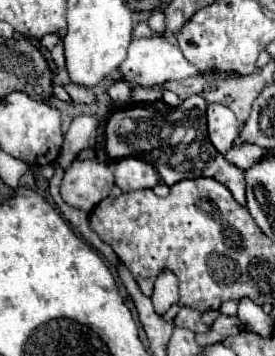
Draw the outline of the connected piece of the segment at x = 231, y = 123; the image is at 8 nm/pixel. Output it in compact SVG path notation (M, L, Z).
M211 103L207 107L207 127L211 143L223 155L233 147L235 139L241 133L241 123L237 121L235 113L219 103Z

